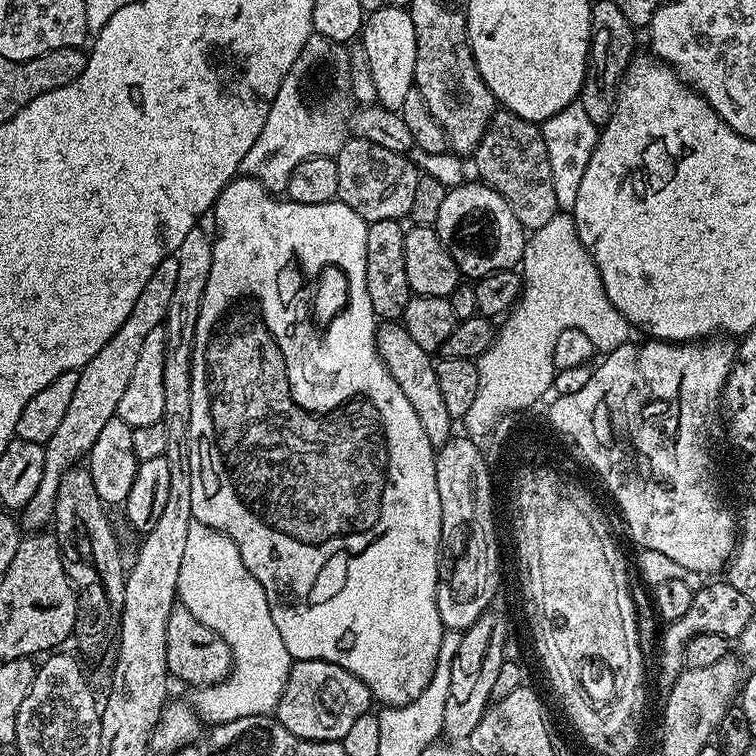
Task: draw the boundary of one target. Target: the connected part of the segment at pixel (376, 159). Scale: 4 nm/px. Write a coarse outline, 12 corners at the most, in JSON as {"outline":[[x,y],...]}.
{"outline":[[350,138],[337,197],[369,224],[411,217],[421,171]]}

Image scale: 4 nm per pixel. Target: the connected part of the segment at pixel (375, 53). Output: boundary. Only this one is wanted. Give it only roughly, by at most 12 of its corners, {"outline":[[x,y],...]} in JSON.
{"outline":[[408,8],[364,22],[378,103],[399,112],[418,76]]}

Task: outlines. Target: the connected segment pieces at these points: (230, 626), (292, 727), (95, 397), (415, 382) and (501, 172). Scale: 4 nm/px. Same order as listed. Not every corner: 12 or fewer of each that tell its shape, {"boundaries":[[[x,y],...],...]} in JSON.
{"boundaries":[[[190,526],[176,594],[230,640],[274,627],[238,546]],[[298,660],[274,719],[300,740],[343,741],[374,704],[334,662]],[[167,256],[118,334],[79,369],[25,529],[52,520],[64,472],[85,459],[130,386],[177,278]],[[400,322],[377,327],[376,349],[433,449],[454,434],[433,353]],[[503,110],[476,172],[537,232],[558,211],[541,125]]]}

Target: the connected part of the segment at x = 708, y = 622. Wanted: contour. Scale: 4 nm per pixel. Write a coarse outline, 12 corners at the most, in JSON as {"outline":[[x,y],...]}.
{"outline":[[727,579],[693,591],[660,636],[660,684],[684,673],[686,644],[705,632],[739,641],[754,601]]}

